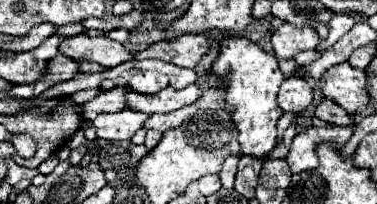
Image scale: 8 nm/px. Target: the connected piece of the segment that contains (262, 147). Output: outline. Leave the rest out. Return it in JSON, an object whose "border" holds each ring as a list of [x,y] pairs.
{"border":[[[229,35],[221,39],[219,55],[209,73],[209,87],[217,87],[225,83],[225,111],[231,115],[239,129],[239,143],[243,155],[265,157],[277,143],[277,119],[281,115],[281,107],[277,103],[277,91],[283,83],[285,75],[279,69],[275,55],[265,53],[255,41],[249,37]]]}

